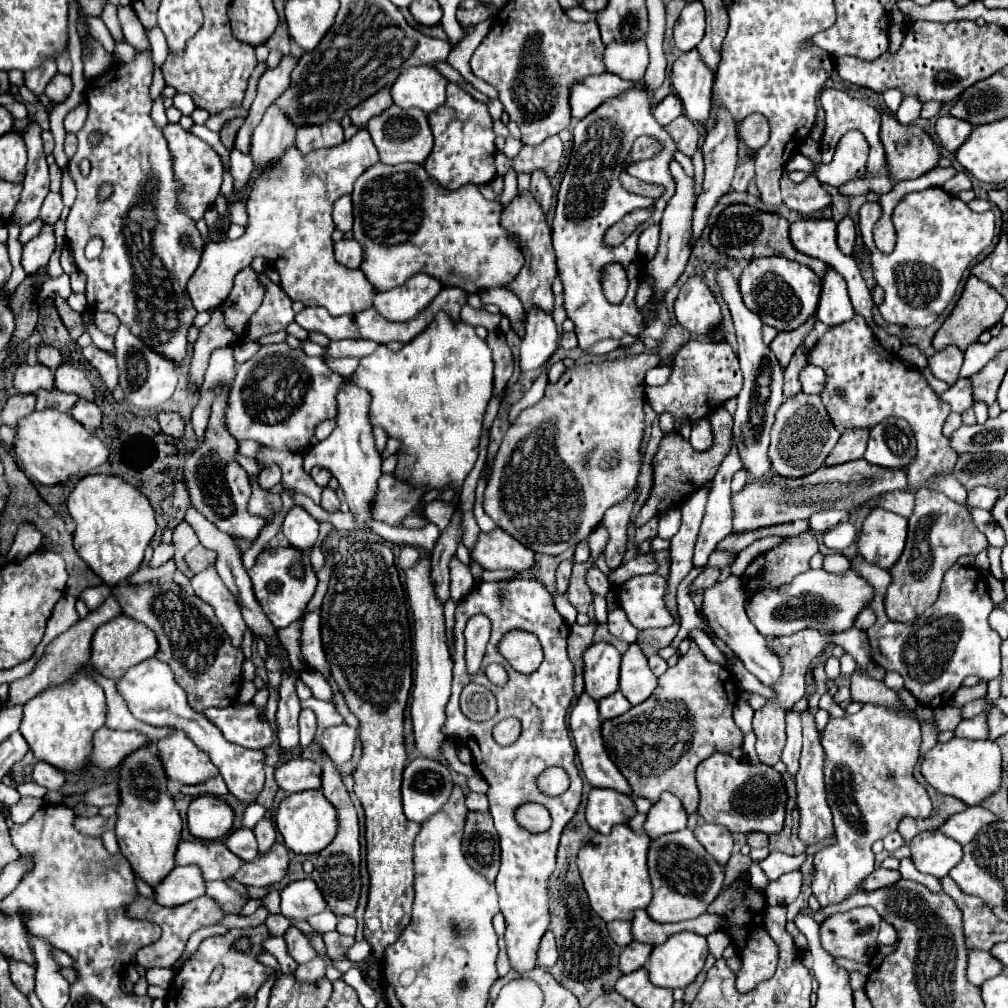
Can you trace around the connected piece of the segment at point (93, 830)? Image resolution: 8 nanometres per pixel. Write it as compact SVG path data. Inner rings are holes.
M100 814L96 816L90 816L90 818L76 818L74 826L78 832L82 834L90 834L90 836L102 836L106 830L112 830L114 824L118 820L118 814L110 816L110 818L104 818Z

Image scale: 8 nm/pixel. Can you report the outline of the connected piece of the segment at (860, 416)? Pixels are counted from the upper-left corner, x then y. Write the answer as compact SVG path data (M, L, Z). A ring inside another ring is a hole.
M854 316L850 322L844 322L844 326L834 326L818 338L808 350L808 364L820 366L826 372L828 380L820 396L840 434L856 428L870 430L884 418L902 418L912 426L917 453L908 468L908 484L916 486L956 464L958 454L950 450L950 440L942 434L950 406L940 400L920 370L904 366L896 354L886 352L882 346L876 348L874 342L878 340L862 316Z

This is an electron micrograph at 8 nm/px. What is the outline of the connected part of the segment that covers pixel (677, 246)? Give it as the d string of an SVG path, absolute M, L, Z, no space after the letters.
M676 160L670 162L670 172L672 172L672 176L676 180L676 192L670 198L670 202L668 202L664 214L662 214L662 220L660 220L658 252L646 264L646 272L652 278L652 296L650 296L650 312L648 312L650 318L658 316L658 306L662 304L666 292L678 282L680 274L686 268L688 256L692 252L692 248L690 248L690 226L692 226L692 210L694 210L694 192L692 192L694 180L690 176L686 176L686 172L682 170L682 166Z

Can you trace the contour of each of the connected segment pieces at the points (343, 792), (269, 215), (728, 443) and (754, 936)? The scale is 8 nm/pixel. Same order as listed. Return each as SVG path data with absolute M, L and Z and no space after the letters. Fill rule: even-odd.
M320 754L320 764L322 764L322 794L328 802L334 804L334 808L338 810L338 834L336 838L330 842L330 846L326 846L316 860L312 878L318 884L318 888L322 890L328 908L342 916L342 914L352 914L356 904L358 904L358 894L360 894L360 834L358 834L358 818L356 818L356 810L354 804L348 796L348 790L342 784L340 772L334 766L334 762L330 762L326 758L326 754Z
M360 130L354 134L350 140L344 140L340 146L332 146L326 150L314 150L310 154L302 154L296 146L288 146L284 154L280 156L278 162L272 166L258 168L256 172L256 182L252 186L250 198L248 198L248 226L242 238L238 240L226 240L212 244L208 242L202 254L202 260L198 264L198 270L190 276L188 282L188 294L198 312L202 310L214 310L218 308L228 294L232 292L232 280L234 276L250 266L250 262L256 256L264 256L264 260L278 270L280 274L280 286L290 294L292 300L300 300L304 306L324 306L332 316L342 316L342 314L354 314L368 310L374 300L374 288L362 274L362 270L348 270L340 266L334 260L334 250L332 250L332 232L334 232L334 222L332 222L332 204L342 196L342 194L352 194L354 182L358 176L372 164L378 162L378 150L366 130Z
M718 408L710 418L714 430L714 446L708 452L694 452L688 440L684 440L680 434L670 432L664 436L664 440L660 442L660 450L654 458L654 488L636 518L636 526L646 524L652 516L658 516L668 508L682 508L684 500L694 494L694 490L714 478L718 466L724 462L726 454L730 454L732 448L732 416L724 408Z
M738 880L726 890L722 890L708 908L710 914L724 916L722 930L732 938L732 942L738 948L738 956L742 958L742 970L736 974L736 986L740 992L750 992L758 982L768 980L776 970L780 950L778 944L774 944L768 932L764 930L764 910L766 910L764 896L756 892L752 886L742 886ZM736 890L742 890L742 894L740 892L736 894Z

